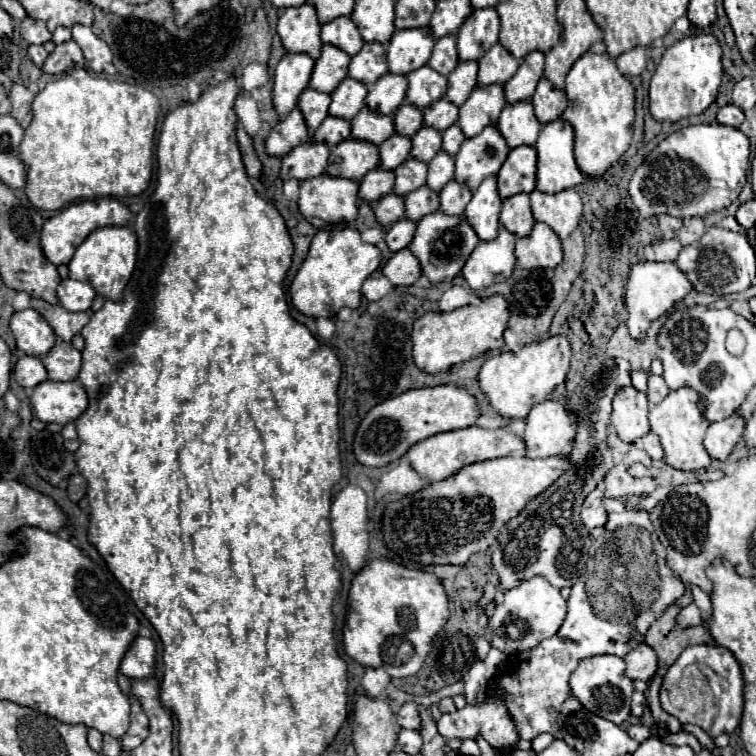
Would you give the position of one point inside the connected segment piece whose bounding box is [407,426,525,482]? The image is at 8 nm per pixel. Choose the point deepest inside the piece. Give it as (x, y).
(439, 457)

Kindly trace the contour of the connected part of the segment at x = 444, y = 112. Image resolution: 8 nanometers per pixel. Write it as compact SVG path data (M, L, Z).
M441 98L441 100L433 102L433 106L423 108L425 124L433 126L441 132L457 122L457 114L459 114L459 108L453 102L449 102L447 98Z

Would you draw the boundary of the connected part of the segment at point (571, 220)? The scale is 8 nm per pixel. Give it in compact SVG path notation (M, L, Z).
M567 188L557 194L547 194L533 190L531 192L531 208L537 222L549 224L555 234L565 240L579 224L583 202L573 188Z

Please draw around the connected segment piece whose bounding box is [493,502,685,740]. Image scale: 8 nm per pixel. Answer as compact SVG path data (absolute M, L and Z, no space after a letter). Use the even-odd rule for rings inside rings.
M627 502L623 512L611 512L603 536L589 550L587 572L571 586L567 616L559 632L533 650L513 654L493 680L505 698L519 738L533 740L543 732L555 734L559 708L571 694L569 674L577 662L603 654L623 658L645 640L649 626L681 594L685 594L685 584L665 562L665 546L653 530L651 514L635 502Z

